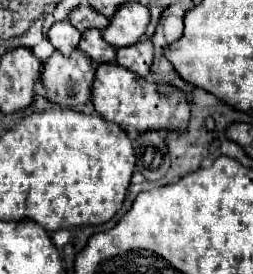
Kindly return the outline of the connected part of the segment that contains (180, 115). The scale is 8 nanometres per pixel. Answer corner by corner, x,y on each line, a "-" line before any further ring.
115,63
97,67
95,81
91,87
91,103
103,119
117,123
121,127
127,127
127,125
135,127
139,133
151,131
151,129
185,131
189,123
189,103
183,91
179,91
173,85
151,83
139,77
137,73
131,73

